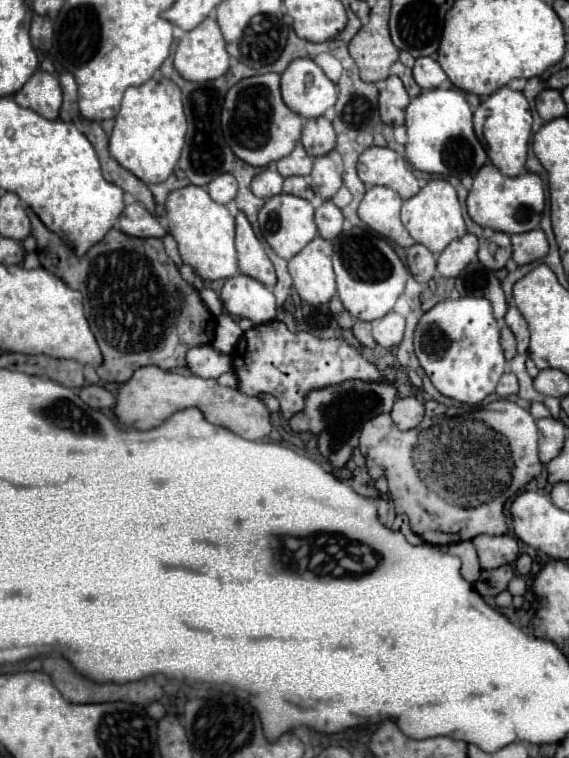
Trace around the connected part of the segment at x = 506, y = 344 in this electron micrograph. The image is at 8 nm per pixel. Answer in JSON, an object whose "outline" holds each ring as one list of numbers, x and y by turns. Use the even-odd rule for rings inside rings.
{"outline":[[505,327,501,331,501,345,503,345,503,351,505,351,505,359,513,359,517,355,517,349,515,349,515,335,511,333,509,327]]}

